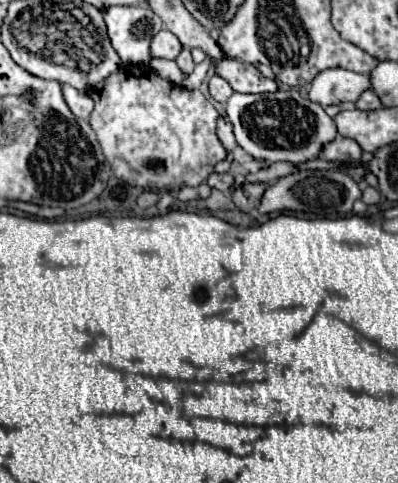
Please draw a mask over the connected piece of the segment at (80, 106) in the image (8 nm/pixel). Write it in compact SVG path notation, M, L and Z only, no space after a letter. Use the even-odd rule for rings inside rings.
M63 85L63 97L65 97L65 103L69 105L71 113L75 117L81 117L81 119L87 119L93 111L93 101L87 93L71 87L71 85Z

